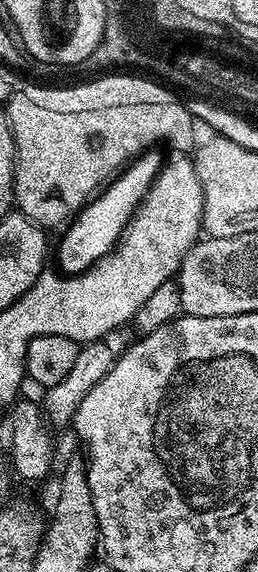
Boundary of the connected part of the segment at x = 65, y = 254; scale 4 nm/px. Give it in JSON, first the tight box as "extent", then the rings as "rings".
{"extent":[56,150,164,275],"rings":[[[158,150],[143,152],[123,169],[119,176],[88,202],[67,225],[68,230],[61,238],[56,252],[57,267],[65,275],[80,275],[101,260],[120,240],[121,232],[136,212],[141,199],[164,164]]]}

